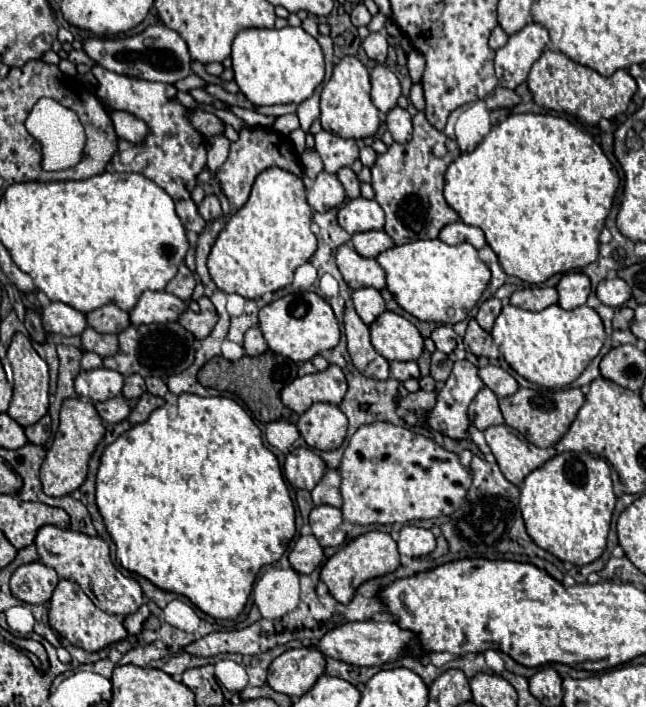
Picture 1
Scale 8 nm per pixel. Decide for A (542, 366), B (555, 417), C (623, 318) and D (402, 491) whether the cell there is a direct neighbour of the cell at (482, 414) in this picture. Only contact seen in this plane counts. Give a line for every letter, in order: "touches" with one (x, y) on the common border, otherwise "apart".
A: apart
B: touches (500, 410)
C: apart
D: apart

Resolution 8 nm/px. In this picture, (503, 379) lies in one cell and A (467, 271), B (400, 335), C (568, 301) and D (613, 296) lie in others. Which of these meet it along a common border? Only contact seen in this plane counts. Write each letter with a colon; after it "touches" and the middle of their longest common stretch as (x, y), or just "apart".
A: apart
B: apart
C: apart
D: apart

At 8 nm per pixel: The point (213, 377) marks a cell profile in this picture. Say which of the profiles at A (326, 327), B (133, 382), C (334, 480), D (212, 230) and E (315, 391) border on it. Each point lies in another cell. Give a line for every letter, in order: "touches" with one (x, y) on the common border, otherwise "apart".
A: touches (273, 351)
B: apart
C: apart
D: apart
E: touches (287, 407)

